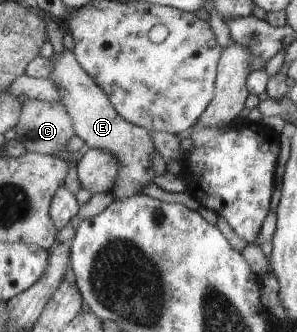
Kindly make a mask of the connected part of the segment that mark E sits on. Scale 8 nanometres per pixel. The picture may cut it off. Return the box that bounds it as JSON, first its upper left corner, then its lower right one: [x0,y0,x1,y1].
[49,49,156,201]

